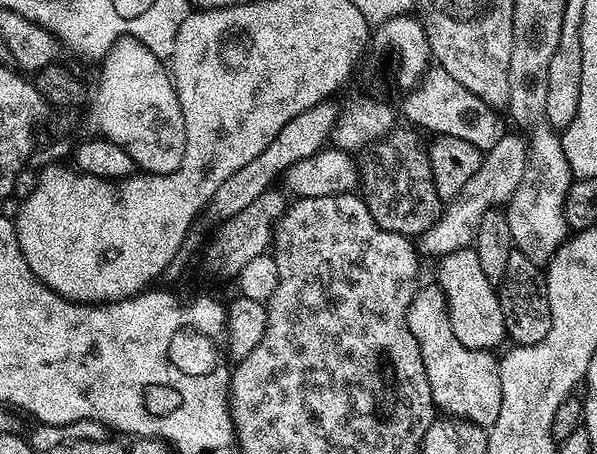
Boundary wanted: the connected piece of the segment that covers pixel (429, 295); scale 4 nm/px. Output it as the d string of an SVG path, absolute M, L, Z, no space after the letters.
M437 281L419 285L412 304L406 313L408 328L420 344L420 356L424 360L424 372L428 372L428 384L432 388L432 400L443 415L463 418L480 427L489 428L500 416L499 359L489 350L466 348L456 340L449 320L449 308L445 292Z

